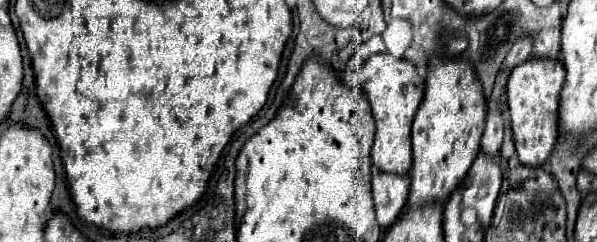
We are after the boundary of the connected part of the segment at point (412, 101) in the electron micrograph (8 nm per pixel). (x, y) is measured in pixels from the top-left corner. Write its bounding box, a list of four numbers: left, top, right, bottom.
[340,53,424,173]

